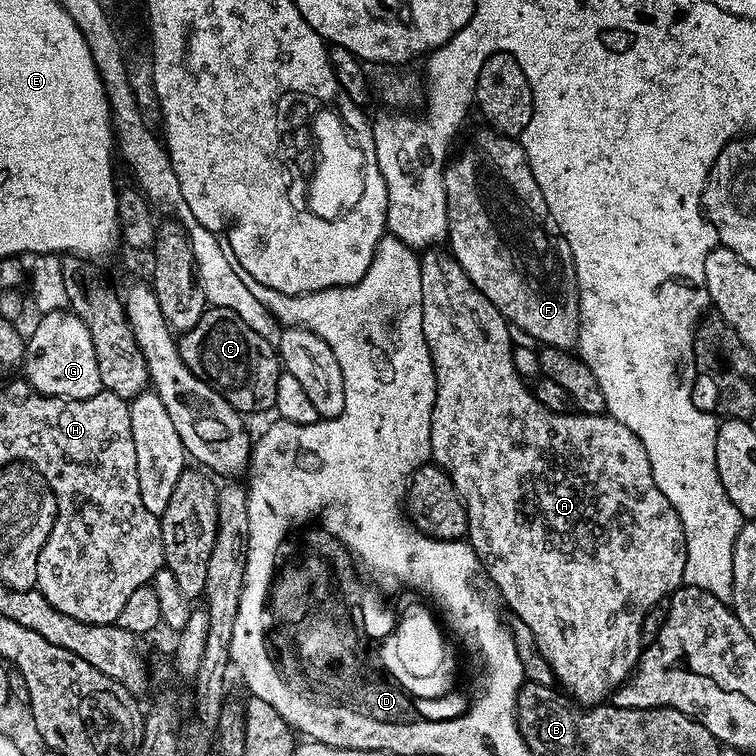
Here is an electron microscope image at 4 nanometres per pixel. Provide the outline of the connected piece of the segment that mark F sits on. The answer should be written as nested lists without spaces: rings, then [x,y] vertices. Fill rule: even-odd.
[[[483,131],[469,142],[468,149],[457,160],[453,159],[444,170],[444,188],[445,194],[448,195],[447,247],[455,260],[462,266],[462,270],[466,270],[470,282],[474,282],[474,286],[478,286],[478,290],[482,290],[482,294],[486,294],[486,298],[490,298],[490,302],[494,302],[496,309],[501,312],[513,329],[519,330],[521,328],[526,335],[533,336],[537,340],[535,343],[540,346],[565,350],[575,349],[580,339],[580,289],[576,286],[576,267],[574,266],[574,258],[570,254],[570,246],[564,235],[556,229],[556,225],[550,222],[546,198],[542,198],[542,190],[530,170],[521,144],[513,137],[501,136],[499,132]]]

